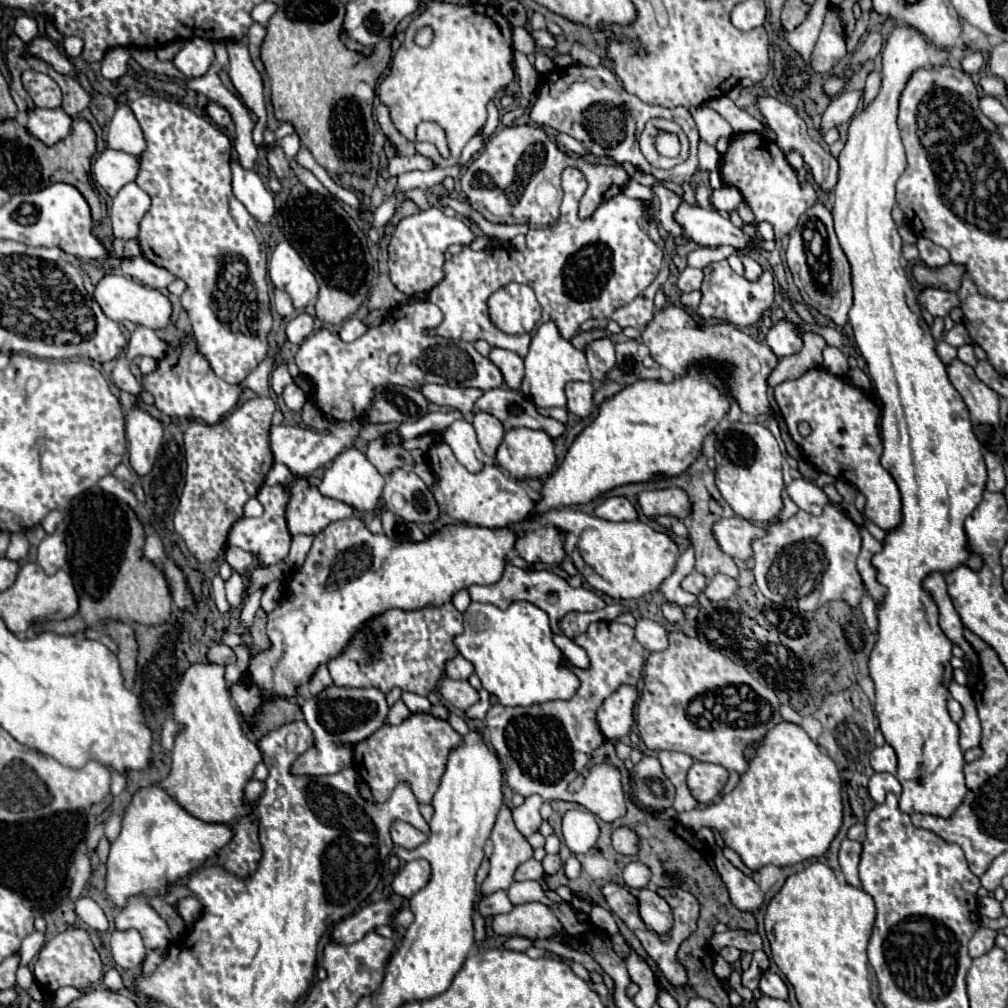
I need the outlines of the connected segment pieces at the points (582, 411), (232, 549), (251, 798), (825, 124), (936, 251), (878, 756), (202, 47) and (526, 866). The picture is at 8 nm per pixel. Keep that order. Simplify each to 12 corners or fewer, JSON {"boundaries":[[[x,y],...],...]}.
{"boundaries":[[[589,382],[565,386],[567,410],[579,418],[593,412]],[[227,548],[225,560],[243,578],[255,562],[249,552]],[[249,780],[245,798],[255,806],[265,790],[261,780]],[[847,90],[833,98],[823,114],[819,132],[849,122],[861,94]],[[927,238],[917,240],[919,256],[927,266],[939,268],[951,262],[945,248]],[[885,744],[871,752],[875,772],[897,772],[895,750]],[[203,38],[185,42],[173,64],[185,76],[199,78],[215,58]],[[535,858],[523,862],[515,880],[543,880],[543,866]]]}

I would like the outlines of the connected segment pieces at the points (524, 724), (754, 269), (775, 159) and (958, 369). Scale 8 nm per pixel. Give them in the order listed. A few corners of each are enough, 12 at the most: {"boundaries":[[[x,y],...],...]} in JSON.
{"boundaries":[[[619,622],[575,642],[571,700],[495,704],[485,716],[505,780],[521,796],[569,800],[605,742],[597,708],[635,686],[645,648]],[[741,256],[745,278],[757,280],[763,272],[751,256]],[[737,134],[721,158],[757,222],[777,240],[817,202],[777,144]],[[953,360],[949,378],[975,424],[999,424],[999,396]]]}

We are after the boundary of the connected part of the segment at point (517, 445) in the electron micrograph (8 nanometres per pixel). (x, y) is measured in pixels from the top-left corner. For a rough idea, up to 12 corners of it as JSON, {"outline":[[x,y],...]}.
{"outline":[[507,430],[495,460],[515,480],[555,468],[541,430]]}

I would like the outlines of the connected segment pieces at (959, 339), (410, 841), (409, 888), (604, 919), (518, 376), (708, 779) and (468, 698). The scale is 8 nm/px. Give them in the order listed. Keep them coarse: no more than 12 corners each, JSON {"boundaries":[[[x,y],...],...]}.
{"boundaries":[[[963,324],[947,332],[945,342],[955,348],[967,344],[969,336]],[[407,822],[391,824],[395,846],[407,850],[417,848],[429,836]],[[411,860],[393,878],[405,898],[419,892],[431,876],[427,860]],[[593,906],[591,924],[607,936],[617,934],[613,914]],[[493,348],[489,360],[501,370],[507,388],[519,390],[523,360]],[[695,762],[687,774],[691,796],[713,802],[729,772],[719,764]],[[443,678],[443,698],[467,710],[479,692],[465,680]]]}

